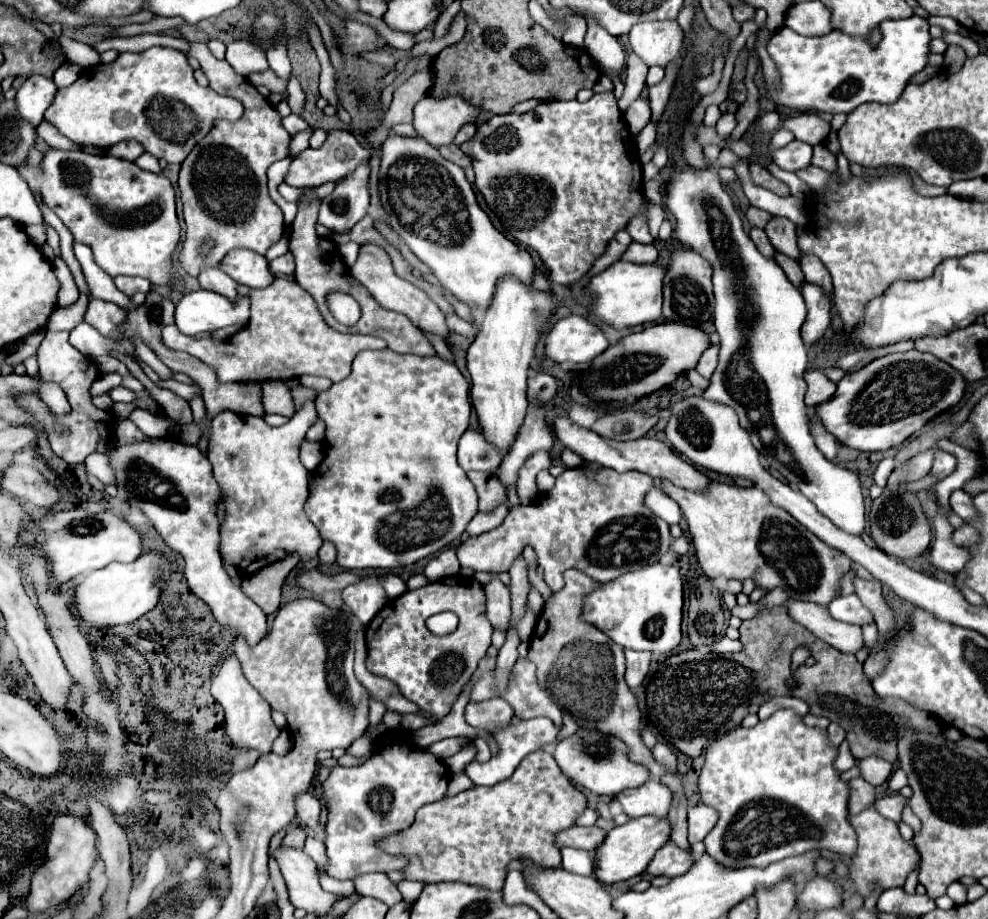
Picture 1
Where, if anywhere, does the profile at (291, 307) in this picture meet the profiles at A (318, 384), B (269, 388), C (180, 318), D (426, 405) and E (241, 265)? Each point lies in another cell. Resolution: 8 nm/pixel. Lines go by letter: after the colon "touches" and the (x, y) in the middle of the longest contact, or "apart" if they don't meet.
A: touches (316, 375)
B: touches (270, 380)
C: touches (188, 335)
D: touches (355, 358)
E: touches (263, 287)

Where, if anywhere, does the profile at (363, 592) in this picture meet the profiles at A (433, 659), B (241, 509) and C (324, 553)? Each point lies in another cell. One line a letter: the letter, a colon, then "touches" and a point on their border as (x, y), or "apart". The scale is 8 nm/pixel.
A: touches (376, 613)
B: touches (352, 583)
C: apart

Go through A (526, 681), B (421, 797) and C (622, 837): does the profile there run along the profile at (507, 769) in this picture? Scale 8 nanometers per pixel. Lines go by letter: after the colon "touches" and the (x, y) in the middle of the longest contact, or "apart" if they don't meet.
A: touches (538, 717)
B: apart
C: apart

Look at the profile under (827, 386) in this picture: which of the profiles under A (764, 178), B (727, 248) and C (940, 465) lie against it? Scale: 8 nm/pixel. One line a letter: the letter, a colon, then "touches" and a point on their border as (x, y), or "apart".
A: apart
B: touches (805, 390)
C: apart

